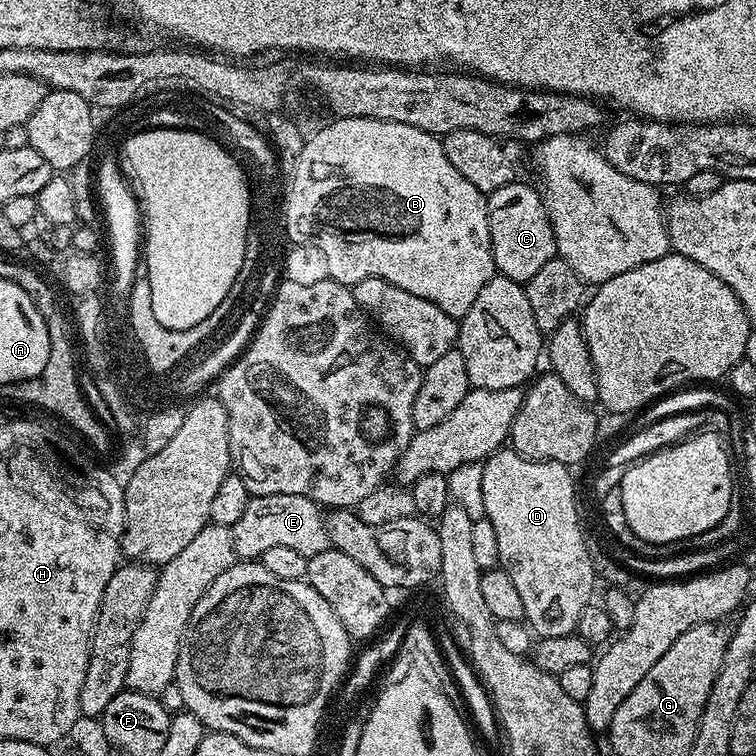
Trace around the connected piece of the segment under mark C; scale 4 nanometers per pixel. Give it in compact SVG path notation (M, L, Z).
M513 182L494 190L487 197L490 222L490 246L494 254L496 271L519 284L527 284L546 262L558 256L556 239L544 197L528 184Z

